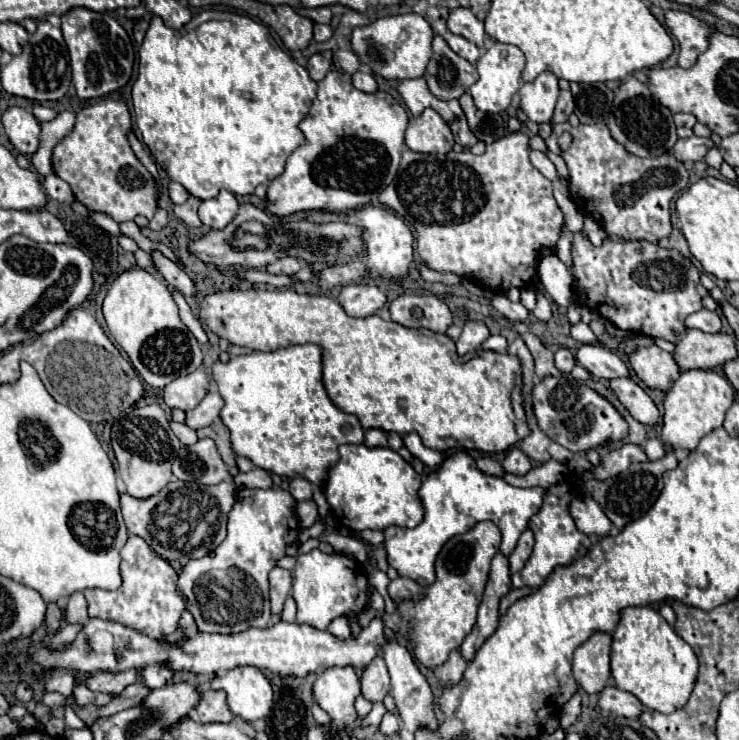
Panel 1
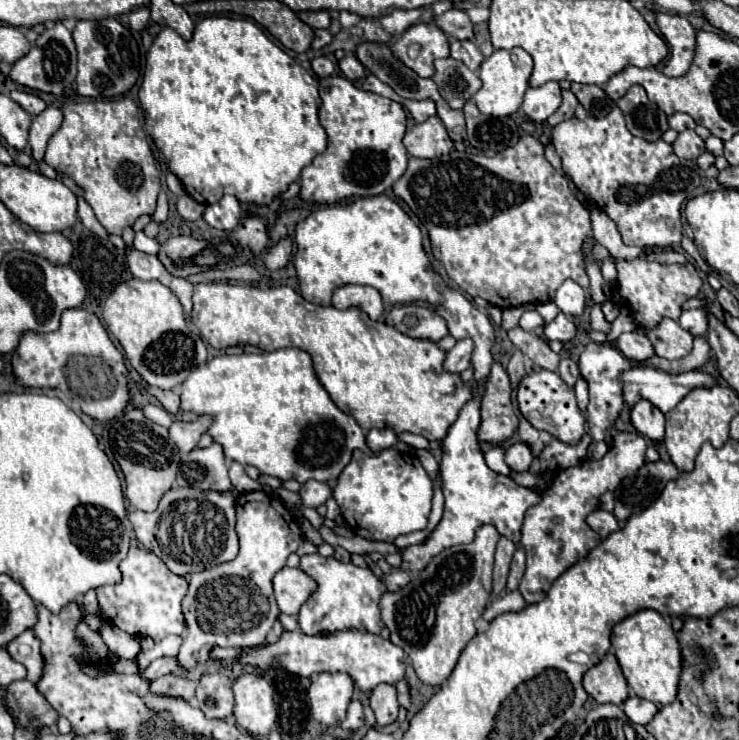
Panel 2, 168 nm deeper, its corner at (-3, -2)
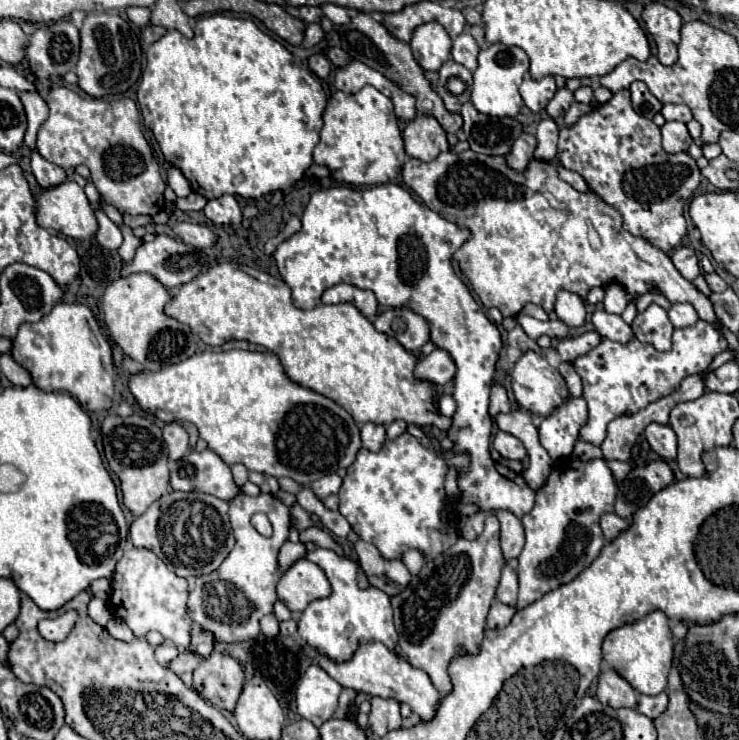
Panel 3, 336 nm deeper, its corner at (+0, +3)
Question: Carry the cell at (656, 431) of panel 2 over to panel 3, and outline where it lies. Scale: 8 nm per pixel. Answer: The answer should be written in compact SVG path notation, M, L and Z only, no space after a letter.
M650 423L644 429L644 437L650 443L652 451L656 451L664 461L676 461L676 433L670 425Z

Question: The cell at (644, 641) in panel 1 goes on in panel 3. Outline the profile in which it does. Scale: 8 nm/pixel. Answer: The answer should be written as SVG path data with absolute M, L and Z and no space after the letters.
M652 611L636 623L610 631L602 643L602 655L606 665L612 667L638 693L644 695L658 695L666 689L672 653L674 653L674 635L668 627L668 617L662 611Z

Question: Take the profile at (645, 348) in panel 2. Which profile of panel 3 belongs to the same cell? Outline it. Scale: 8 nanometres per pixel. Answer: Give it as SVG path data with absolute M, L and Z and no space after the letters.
M598 309L598 311L594 311L594 315L592 315L590 321L592 321L594 329L596 329L602 337L606 337L606 339L626 343L626 341L630 341L630 337L632 337L630 325L624 323L624 319L622 319L620 315L610 315L610 313Z

